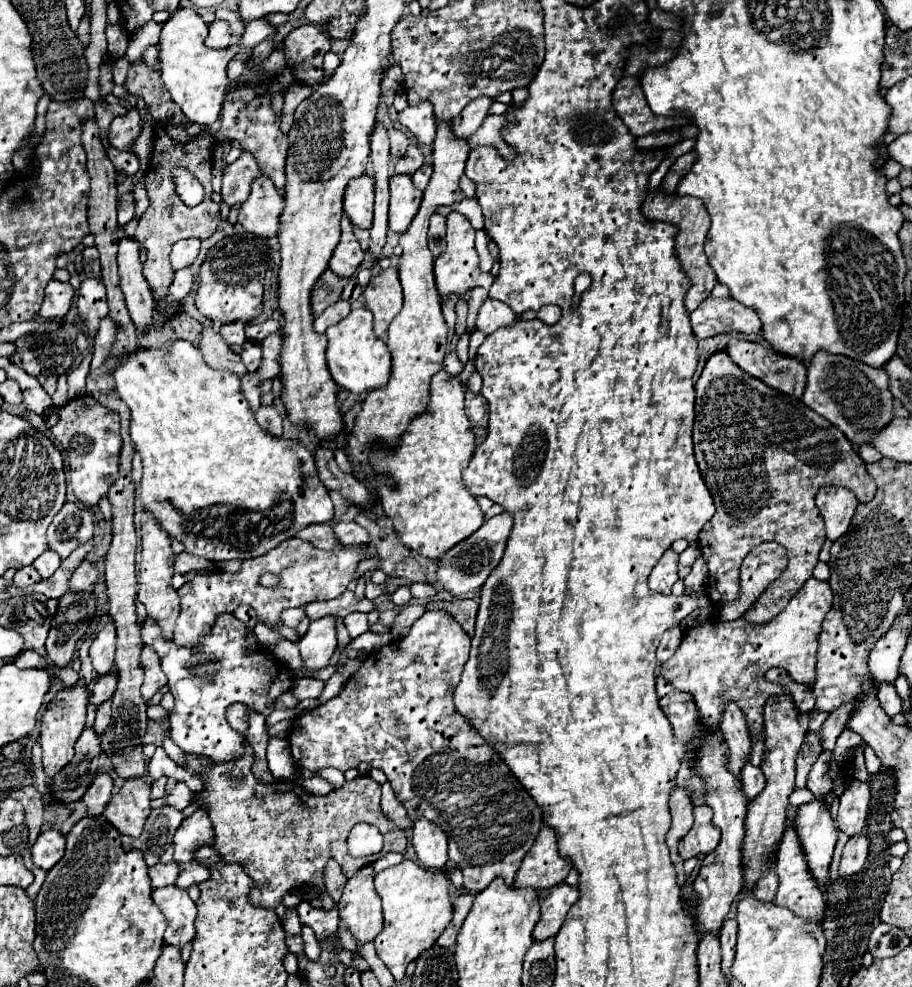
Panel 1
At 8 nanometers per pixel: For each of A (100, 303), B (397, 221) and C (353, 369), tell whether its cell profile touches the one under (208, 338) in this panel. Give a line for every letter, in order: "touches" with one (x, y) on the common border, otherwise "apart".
A: apart
B: apart
C: apart

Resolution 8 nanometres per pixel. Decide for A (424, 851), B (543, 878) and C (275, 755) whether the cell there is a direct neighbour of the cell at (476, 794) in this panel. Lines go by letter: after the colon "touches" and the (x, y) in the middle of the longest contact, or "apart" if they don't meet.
A: touches (435, 824)
B: touches (526, 854)
C: touches (291, 757)

